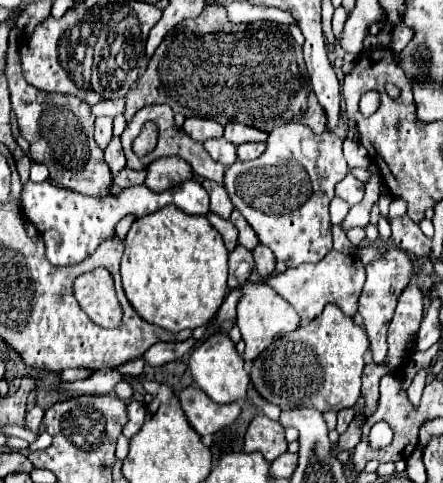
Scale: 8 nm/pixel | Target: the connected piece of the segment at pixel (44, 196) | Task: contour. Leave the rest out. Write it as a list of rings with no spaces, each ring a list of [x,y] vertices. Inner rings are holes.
[[[196,179],[184,181],[164,193],[154,193],[146,185],[138,185],[138,187],[122,189],[122,193],[118,195],[110,193],[106,197],[86,197],[72,189],[58,187],[50,181],[44,183],[28,181],[20,197],[20,209],[24,207],[26,219],[30,219],[36,225],[38,233],[44,239],[46,259],[56,267],[68,267],[88,259],[102,241],[116,235],[114,229],[122,217],[134,215],[136,219],[142,219],[144,215],[154,213],[170,203],[188,215],[206,215],[210,211],[208,193]]]

